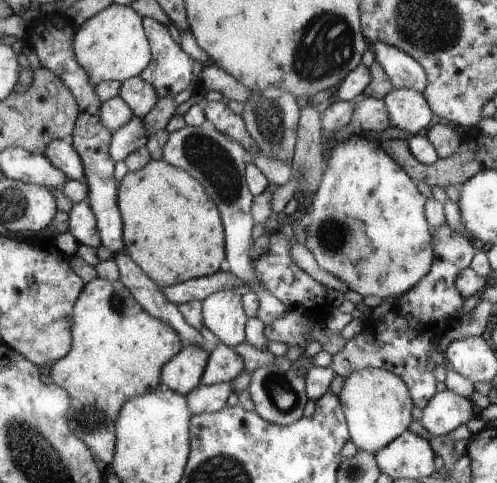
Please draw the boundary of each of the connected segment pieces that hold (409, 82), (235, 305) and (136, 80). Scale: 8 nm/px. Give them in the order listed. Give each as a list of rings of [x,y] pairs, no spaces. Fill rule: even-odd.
[[[376,41],[371,50],[375,61],[384,69],[394,89],[414,89],[423,93],[427,88],[427,74],[422,65],[401,48]]]
[[[226,289],[211,294],[201,301],[203,323],[220,343],[233,349],[244,342],[246,314],[242,296],[234,294],[234,289]]]
[[[139,76],[129,78],[122,83],[119,90],[124,102],[132,109],[132,112],[142,118],[158,100],[157,92],[151,84],[142,80]]]

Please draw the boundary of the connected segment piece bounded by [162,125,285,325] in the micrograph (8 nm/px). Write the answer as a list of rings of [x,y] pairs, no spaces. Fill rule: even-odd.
[[[186,125],[169,134],[162,159],[187,171],[192,178],[199,179],[206,188],[207,194],[218,204],[219,213],[223,219],[223,229],[226,231],[228,270],[231,270],[231,273],[238,278],[245,280],[251,287],[251,291],[256,294],[259,302],[256,317],[267,325],[274,319],[284,316],[285,306],[283,302],[261,286],[254,262],[250,262],[250,256],[248,256],[248,250],[252,246],[254,220],[252,220],[251,208],[254,198],[244,180],[244,168],[246,168],[244,156],[246,156],[244,147],[227,134],[219,130],[210,130],[210,134],[206,134],[200,126]]]

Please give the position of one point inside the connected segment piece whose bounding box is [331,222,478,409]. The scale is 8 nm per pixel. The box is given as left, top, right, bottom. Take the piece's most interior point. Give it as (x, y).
(401, 342)

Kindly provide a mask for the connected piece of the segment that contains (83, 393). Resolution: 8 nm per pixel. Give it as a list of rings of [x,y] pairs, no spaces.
[[[96,277],[87,282],[75,302],[73,322],[74,344],[64,358],[53,364],[51,376],[59,387],[64,387],[68,394],[72,394],[71,429],[76,430],[76,434],[80,434],[84,442],[88,442],[96,458],[109,467],[115,456],[116,420],[124,404],[129,398],[151,393],[162,387],[163,366],[180,352],[184,342],[172,325],[148,314],[120,279],[110,281]]]

